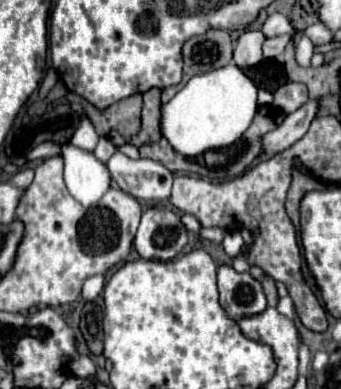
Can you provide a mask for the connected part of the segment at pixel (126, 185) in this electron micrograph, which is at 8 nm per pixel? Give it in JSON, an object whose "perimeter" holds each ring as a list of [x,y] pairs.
{"perimeter":[[[116,151],[106,163],[112,181],[128,195],[144,201],[166,201],[172,189],[172,173],[152,159],[130,159]]]}

